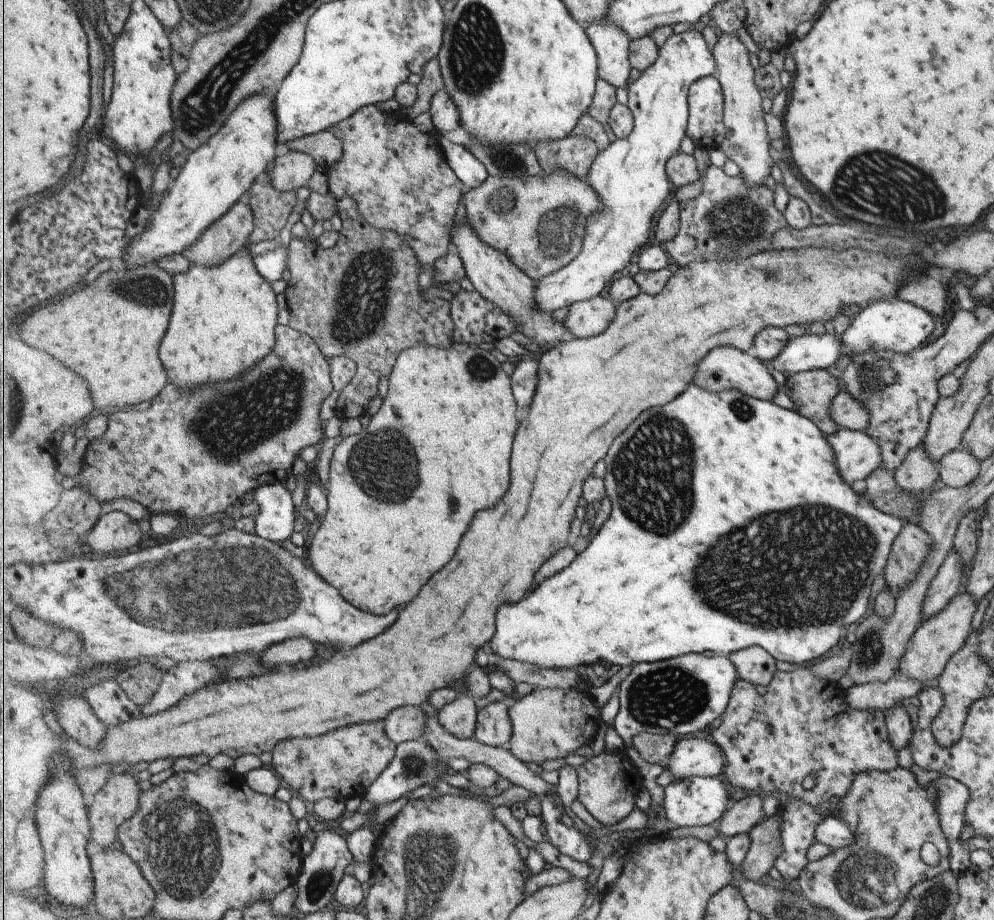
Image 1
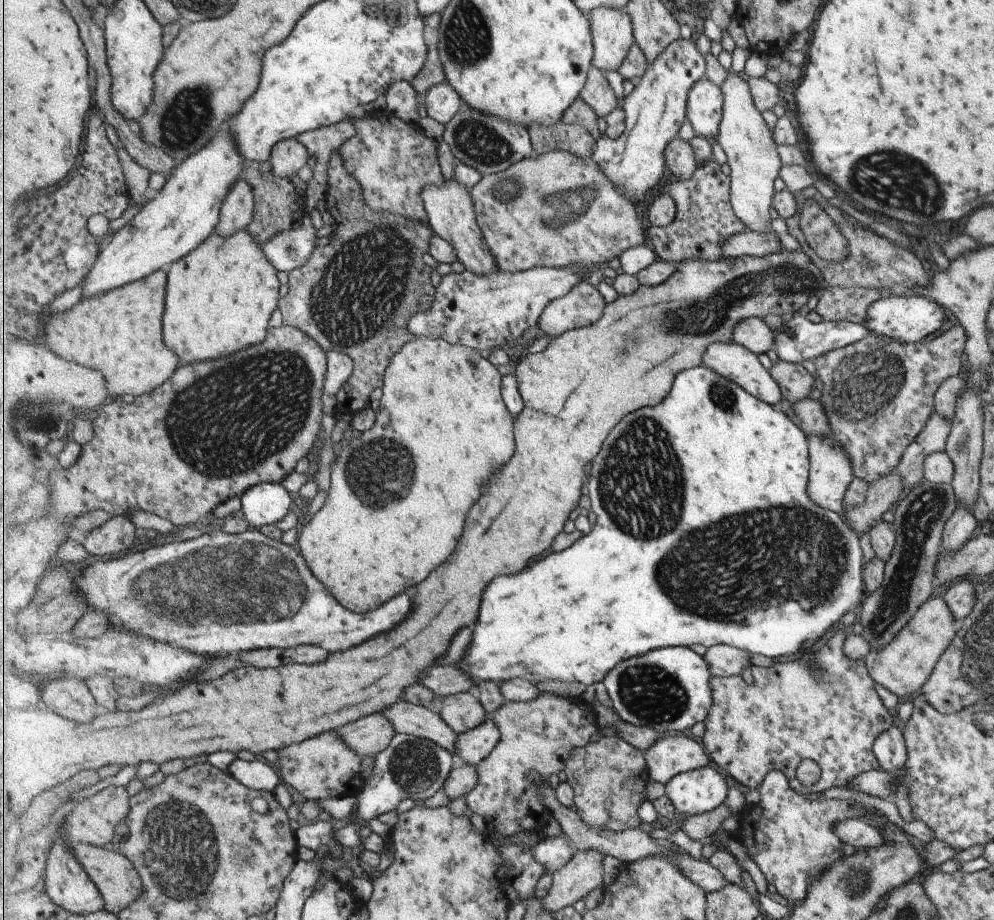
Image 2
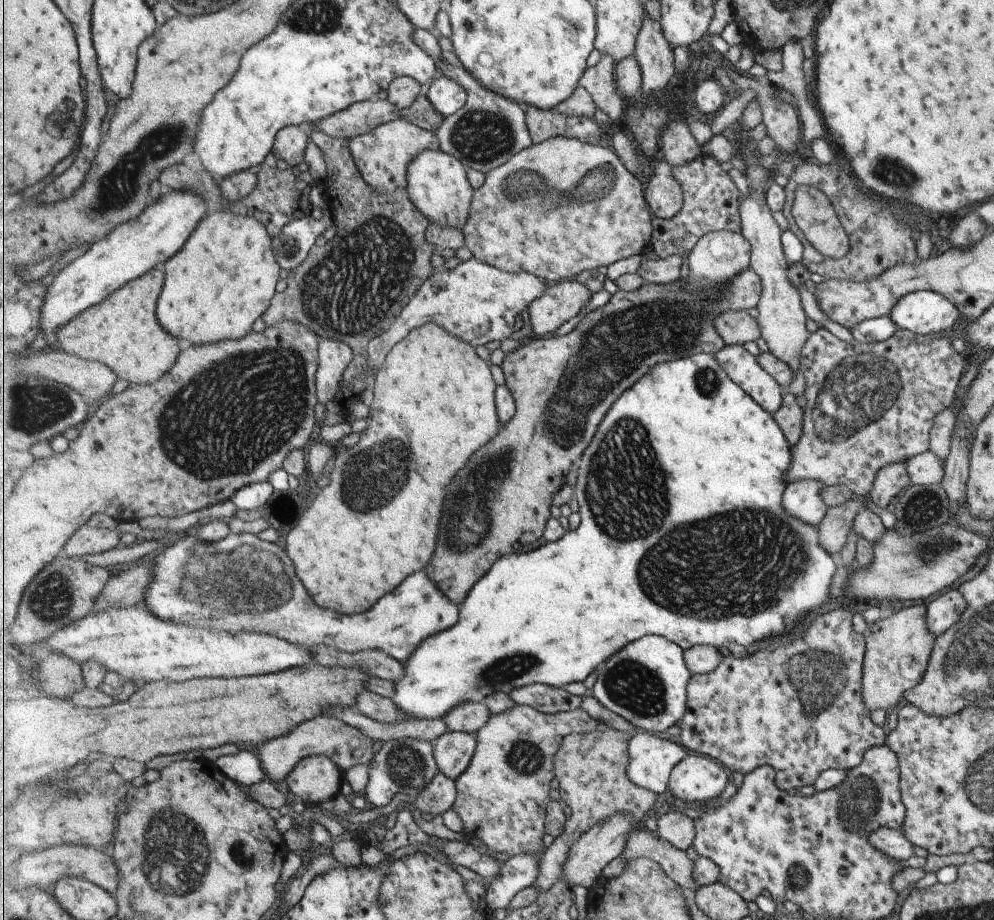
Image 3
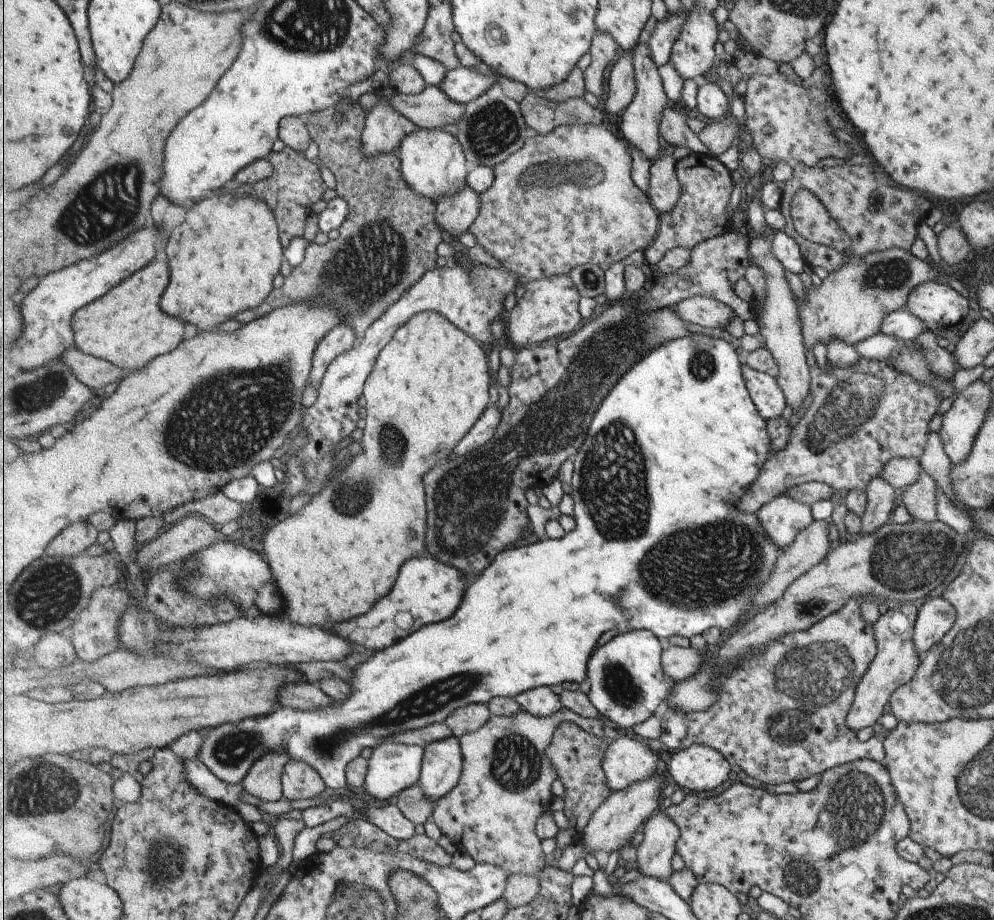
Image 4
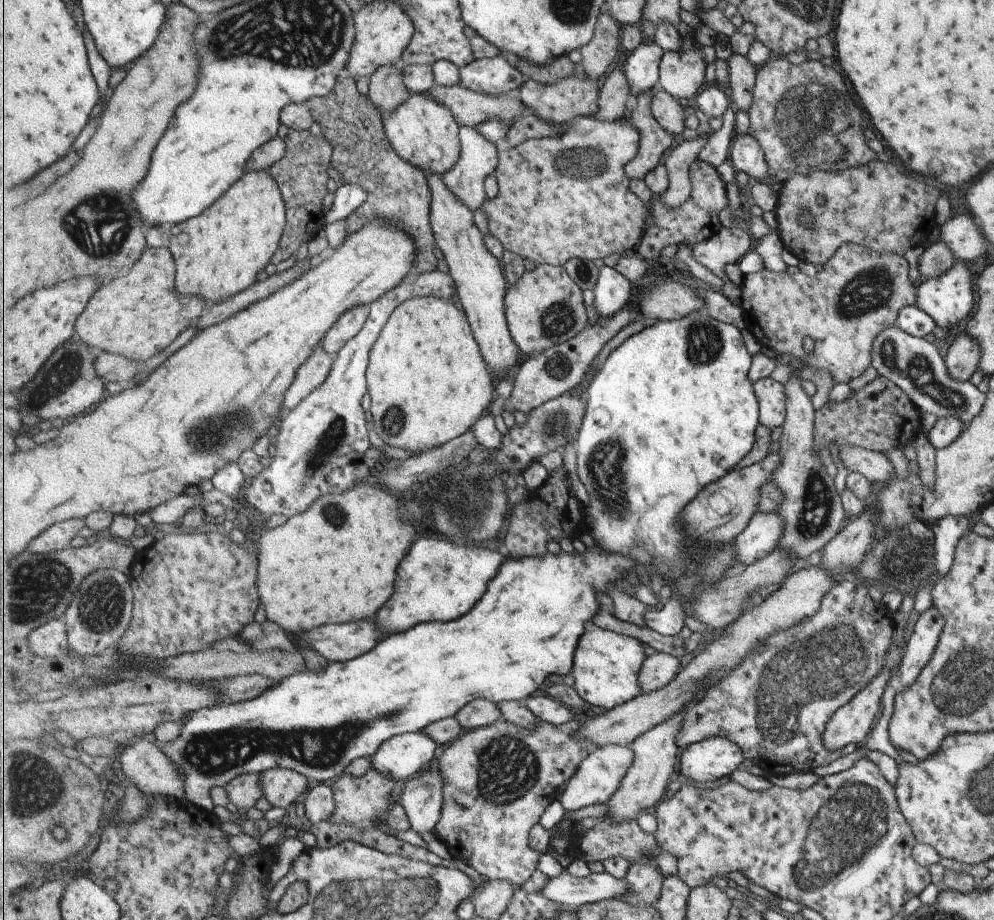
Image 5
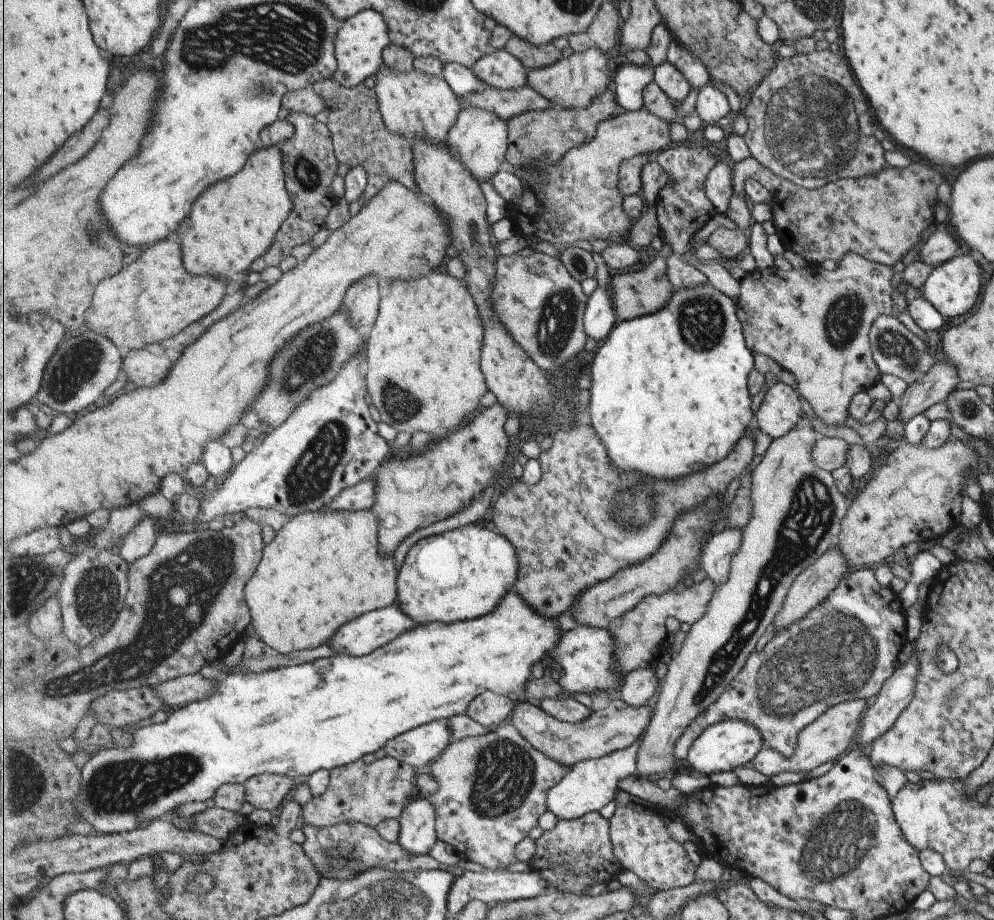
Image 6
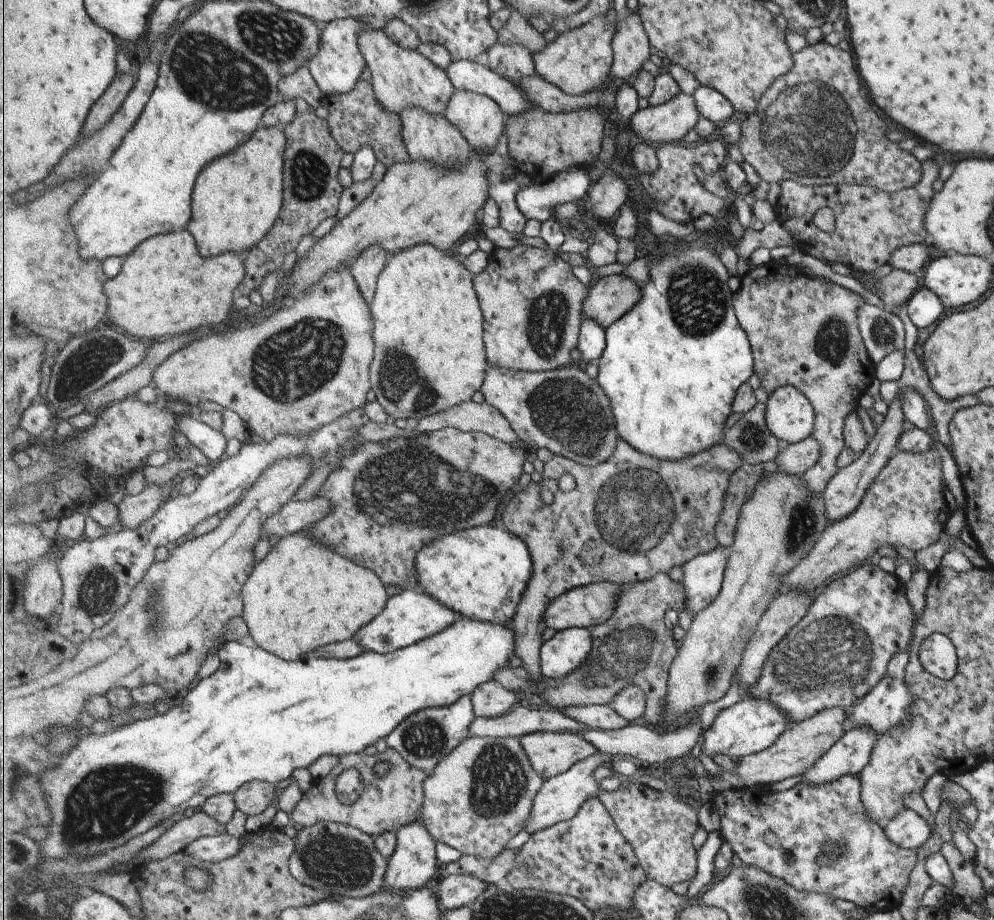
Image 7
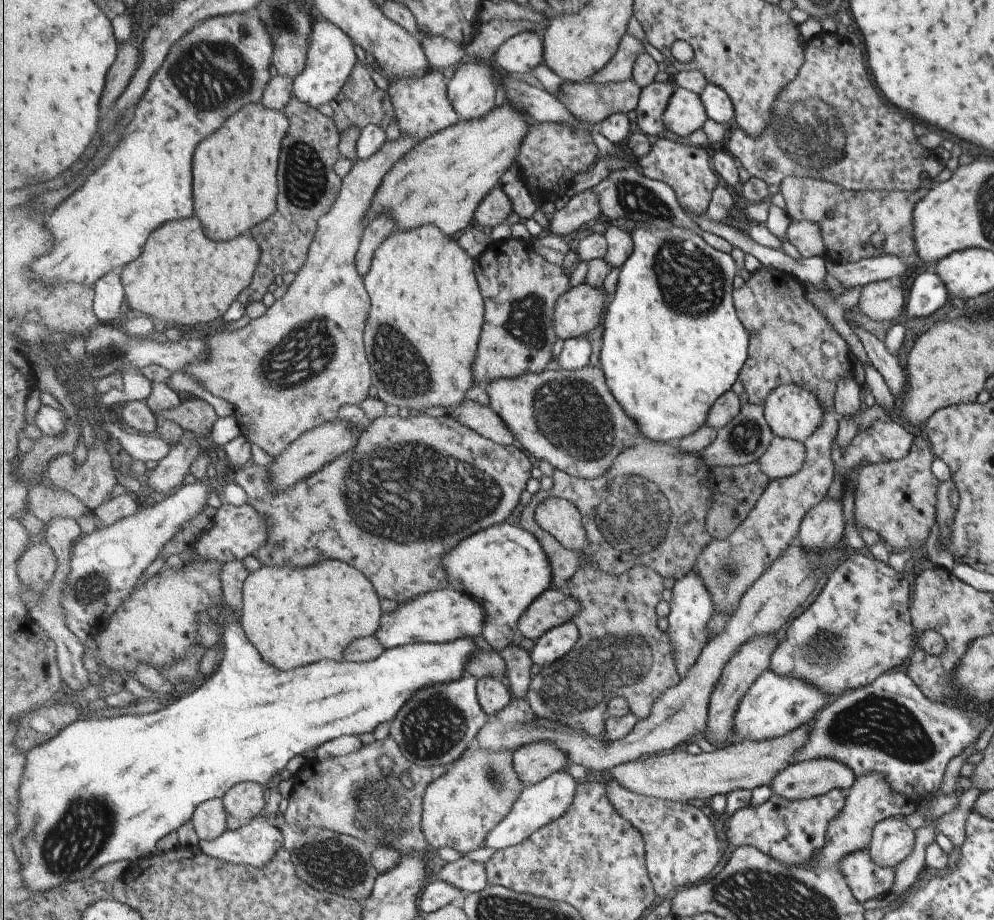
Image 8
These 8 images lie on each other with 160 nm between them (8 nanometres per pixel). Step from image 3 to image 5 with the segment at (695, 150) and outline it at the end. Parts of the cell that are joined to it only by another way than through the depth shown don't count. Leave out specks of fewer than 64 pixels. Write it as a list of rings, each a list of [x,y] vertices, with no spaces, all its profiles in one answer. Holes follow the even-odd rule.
[[[659,87],[653,92],[652,111],[659,124],[674,137],[680,138],[685,132],[685,118],[688,109],[677,102],[677,99]]]

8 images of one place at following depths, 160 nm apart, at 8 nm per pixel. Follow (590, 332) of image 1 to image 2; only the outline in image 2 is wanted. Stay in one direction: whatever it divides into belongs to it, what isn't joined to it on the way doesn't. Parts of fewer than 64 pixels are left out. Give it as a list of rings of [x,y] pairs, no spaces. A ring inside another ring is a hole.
[[[584,280],[568,296],[553,300],[545,308],[539,326],[552,338],[559,337],[565,332],[596,324],[604,316],[606,307],[607,302],[597,287]]]

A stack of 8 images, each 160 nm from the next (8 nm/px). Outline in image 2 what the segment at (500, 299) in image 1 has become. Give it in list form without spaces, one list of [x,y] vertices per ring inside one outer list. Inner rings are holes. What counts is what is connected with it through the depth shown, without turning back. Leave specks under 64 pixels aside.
[[[454,176],[450,180],[445,180],[443,184],[429,184],[421,192],[421,196],[432,230],[455,248],[458,260],[465,264],[466,269],[477,272],[479,276],[500,272],[495,256],[489,250],[477,221],[471,189],[461,184]]]

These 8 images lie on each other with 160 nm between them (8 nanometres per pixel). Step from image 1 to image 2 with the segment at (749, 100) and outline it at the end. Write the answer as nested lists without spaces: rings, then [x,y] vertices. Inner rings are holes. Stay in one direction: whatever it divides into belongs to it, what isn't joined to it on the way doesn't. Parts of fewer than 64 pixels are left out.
[[[728,70],[729,74],[721,85],[721,88],[724,90],[724,119],[720,125],[720,135],[717,137],[717,142],[722,147],[725,154],[728,156],[727,164],[730,166],[730,178],[732,181],[732,206],[733,210],[736,213],[736,216],[740,218],[746,224],[747,231],[753,232],[761,232],[761,234],[767,234],[767,232],[763,232],[765,230],[765,226],[769,224],[769,202],[772,202],[771,196],[773,195],[773,190],[771,190],[771,182],[777,178],[777,172],[779,172],[779,158],[777,158],[777,150],[775,150],[775,144],[773,144],[773,140],[771,140],[771,134],[769,134],[769,130],[767,130],[767,126],[765,126],[765,122],[763,122],[763,118],[761,118],[761,110],[757,109],[756,101],[753,99],[750,86],[747,82],[747,77],[744,74],[734,73],[732,70]]]

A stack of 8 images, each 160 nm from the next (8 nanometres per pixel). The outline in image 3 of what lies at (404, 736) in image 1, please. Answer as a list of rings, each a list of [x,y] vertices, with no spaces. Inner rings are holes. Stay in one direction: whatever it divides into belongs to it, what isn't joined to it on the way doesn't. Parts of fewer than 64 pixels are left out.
[[[321,716],[321,718],[315,718],[315,720],[301,724],[301,728],[297,728],[293,734],[285,736],[285,738],[271,740],[269,744],[265,744],[261,748],[259,756],[264,771],[273,780],[281,782],[293,772],[301,760],[309,755],[330,756],[347,772],[357,765],[370,765],[379,746],[370,736],[363,734],[357,727],[351,726],[348,722],[339,720],[339,718],[331,718],[331,716]],[[361,736],[363,736],[363,745],[361,745]]]

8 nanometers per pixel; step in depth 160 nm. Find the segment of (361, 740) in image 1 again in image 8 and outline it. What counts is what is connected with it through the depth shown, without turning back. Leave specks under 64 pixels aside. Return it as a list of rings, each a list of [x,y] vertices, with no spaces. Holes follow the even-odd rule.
[[[244,782],[233,787],[223,798],[227,812],[241,823],[259,817],[267,803],[267,790],[261,783]]]

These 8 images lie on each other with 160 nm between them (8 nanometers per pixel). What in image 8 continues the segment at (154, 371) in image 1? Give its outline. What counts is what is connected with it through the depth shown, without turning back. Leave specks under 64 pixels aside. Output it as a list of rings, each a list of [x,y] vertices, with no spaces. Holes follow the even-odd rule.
[[[197,218],[165,223],[152,232],[148,242],[143,254],[120,270],[126,292],[125,313],[137,310],[150,317],[158,326],[165,327],[209,324],[222,319],[231,304],[239,300],[240,294],[251,286],[262,255],[259,241],[251,233],[231,242],[209,242],[203,224]]]

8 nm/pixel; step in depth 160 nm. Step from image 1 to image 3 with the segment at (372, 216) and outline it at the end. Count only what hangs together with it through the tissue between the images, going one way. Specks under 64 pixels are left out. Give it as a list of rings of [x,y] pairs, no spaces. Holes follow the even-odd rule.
[[[397,119],[379,125],[371,132],[353,137],[349,148],[367,184],[378,193],[392,195],[398,188],[405,189],[408,185],[410,162],[423,151],[439,150],[440,138],[433,131],[414,125],[412,121]]]

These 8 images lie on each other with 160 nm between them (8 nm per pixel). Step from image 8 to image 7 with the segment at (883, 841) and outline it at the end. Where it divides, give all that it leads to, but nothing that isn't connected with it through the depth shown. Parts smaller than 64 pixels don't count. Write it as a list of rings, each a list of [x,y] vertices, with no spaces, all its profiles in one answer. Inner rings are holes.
[[[905,806],[887,820],[882,829],[891,843],[914,851],[931,835],[925,818]]]

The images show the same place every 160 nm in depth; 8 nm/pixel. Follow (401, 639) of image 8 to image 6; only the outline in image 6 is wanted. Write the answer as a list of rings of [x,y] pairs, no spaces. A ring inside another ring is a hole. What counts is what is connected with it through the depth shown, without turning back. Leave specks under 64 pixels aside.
[[[397,600],[391,606],[371,611],[351,623],[345,623],[327,644],[333,642],[337,654],[360,657],[375,652],[377,648],[395,640],[399,634],[415,628],[415,622]]]

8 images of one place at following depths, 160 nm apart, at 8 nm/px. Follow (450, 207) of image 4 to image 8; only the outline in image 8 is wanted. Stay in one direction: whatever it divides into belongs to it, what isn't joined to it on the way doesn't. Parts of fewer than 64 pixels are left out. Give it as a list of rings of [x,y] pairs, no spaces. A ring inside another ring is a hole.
[[[465,60],[448,82],[448,95],[462,120],[489,116],[495,110],[497,85],[489,62]]]

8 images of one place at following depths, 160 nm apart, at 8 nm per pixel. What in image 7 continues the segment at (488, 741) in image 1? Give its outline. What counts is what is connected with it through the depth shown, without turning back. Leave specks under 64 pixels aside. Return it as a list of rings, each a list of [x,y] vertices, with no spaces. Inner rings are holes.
[[[422,818],[406,824],[398,831],[398,845],[393,856],[390,858],[390,865],[387,869],[386,889],[399,889],[400,891],[417,890],[424,887],[435,874],[437,856],[435,856],[435,837],[430,834]]]

